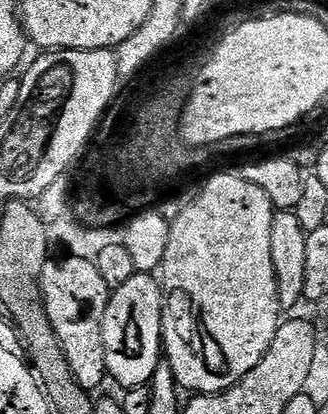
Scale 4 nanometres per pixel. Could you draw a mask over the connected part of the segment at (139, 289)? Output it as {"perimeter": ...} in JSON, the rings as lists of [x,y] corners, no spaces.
{"perimeter":[[[135,273],[122,283],[122,287],[111,290],[102,323],[102,339],[106,347],[108,377],[116,380],[121,390],[151,382],[154,371],[162,363],[164,339],[164,290],[153,274]]]}

